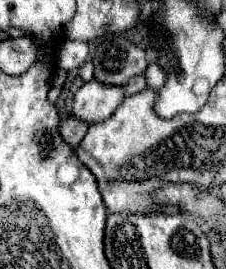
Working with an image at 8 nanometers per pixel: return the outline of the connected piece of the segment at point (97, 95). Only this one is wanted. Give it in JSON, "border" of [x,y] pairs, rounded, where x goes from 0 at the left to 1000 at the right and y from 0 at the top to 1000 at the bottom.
{"border":[[[389,301],[327,353],[319,435],[354,435],[372,442],[372,457],[407,465],[478,442],[540,375],[549,375],[540,323]]]}

